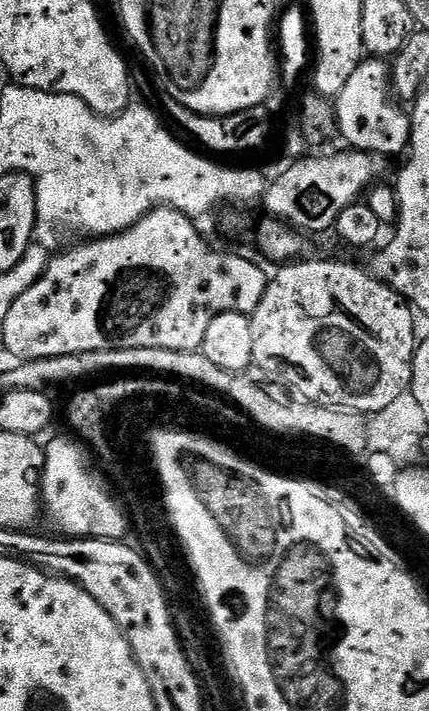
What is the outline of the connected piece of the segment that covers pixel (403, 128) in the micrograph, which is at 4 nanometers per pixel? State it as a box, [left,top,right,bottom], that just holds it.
[334,58,412,158]

